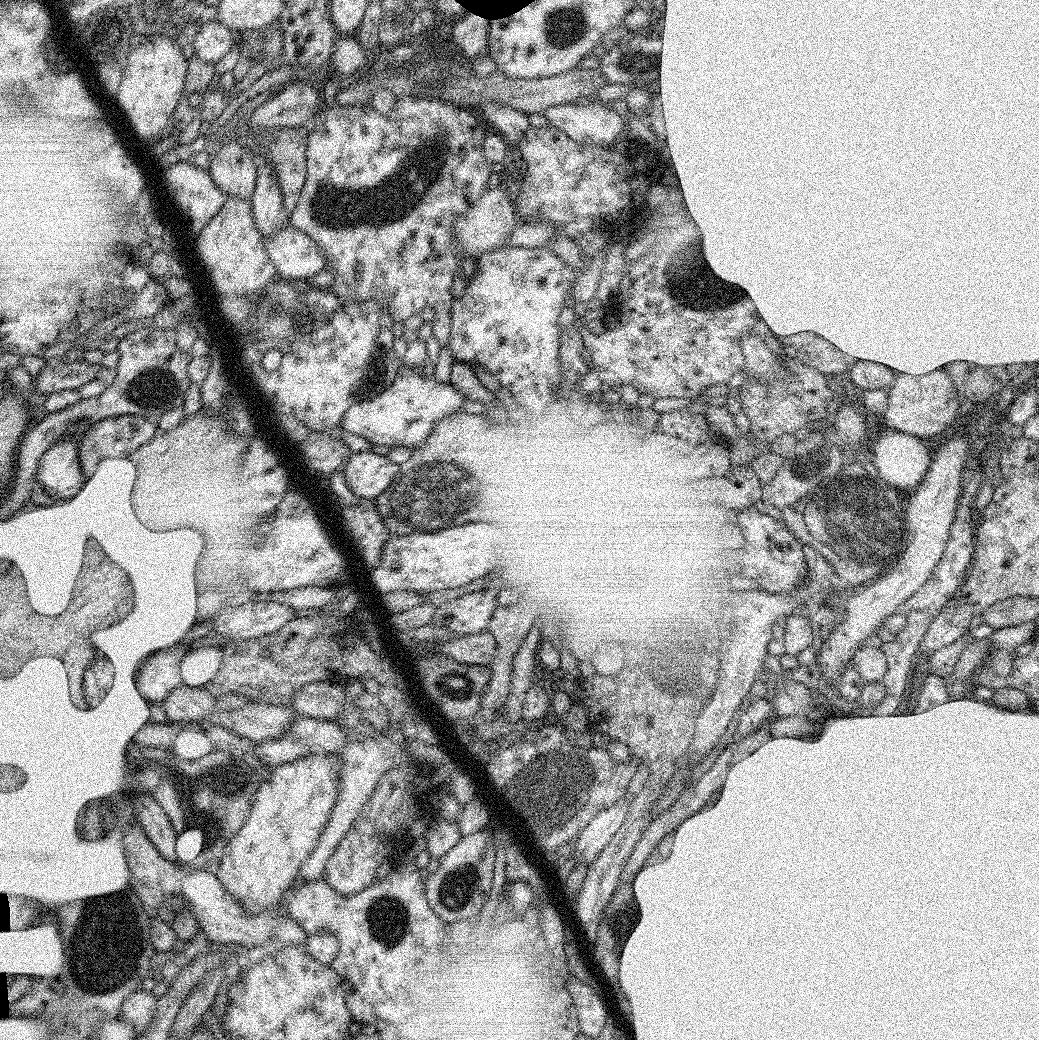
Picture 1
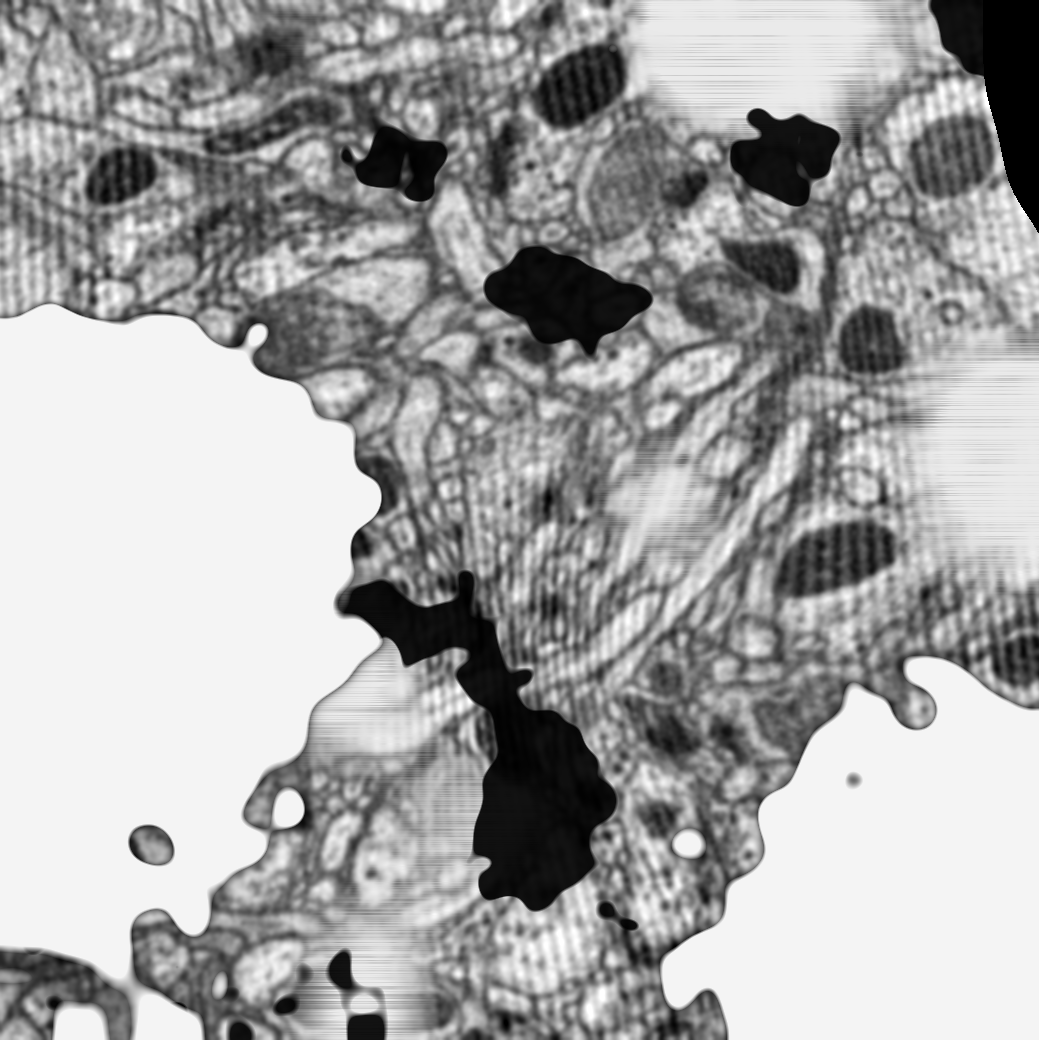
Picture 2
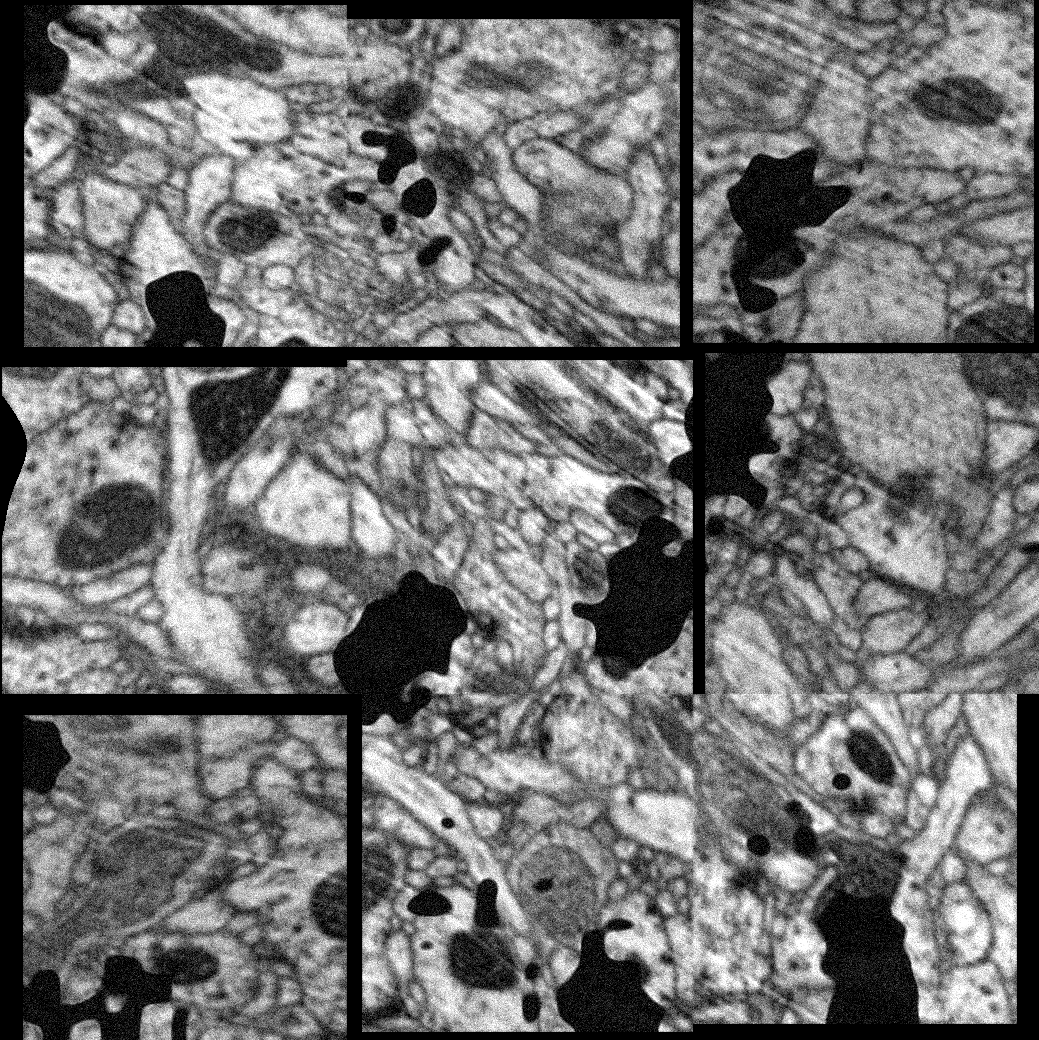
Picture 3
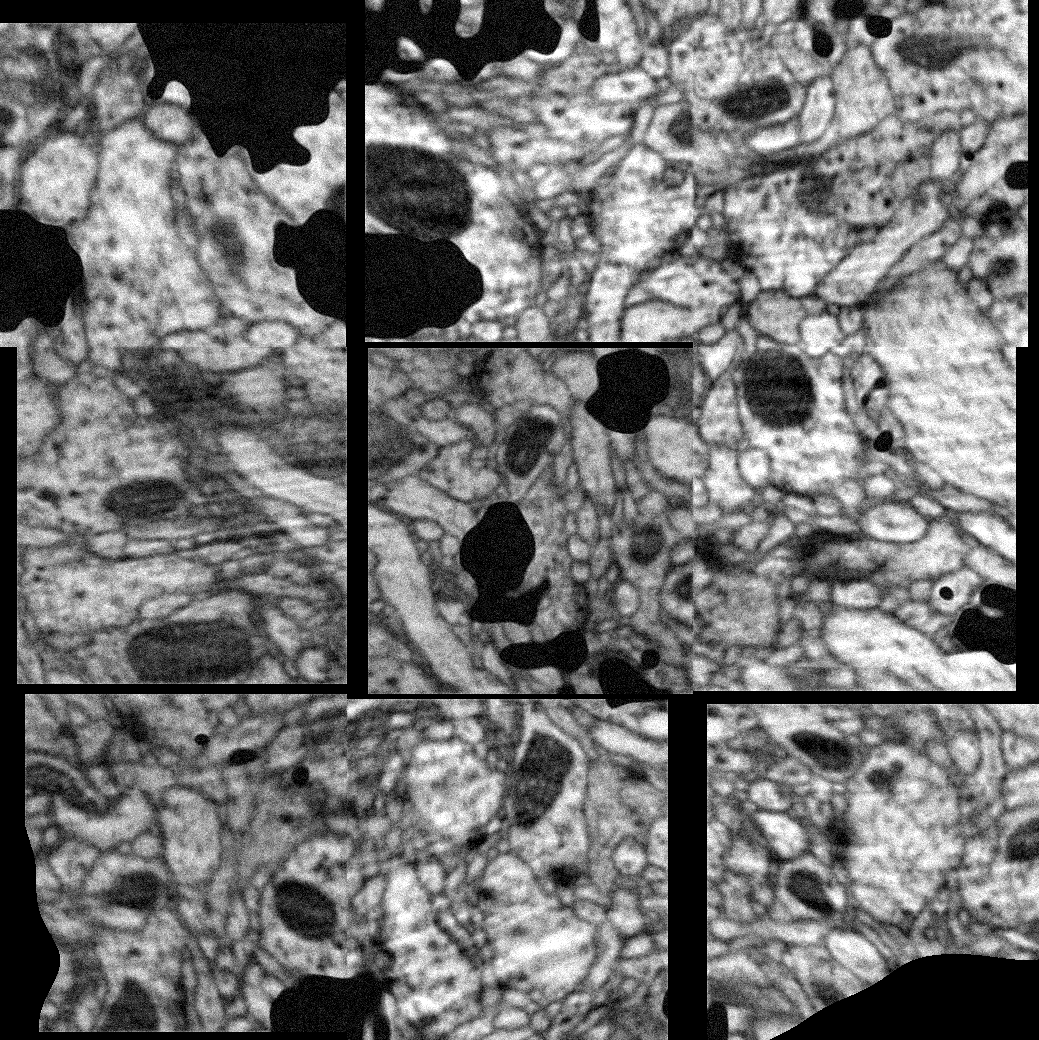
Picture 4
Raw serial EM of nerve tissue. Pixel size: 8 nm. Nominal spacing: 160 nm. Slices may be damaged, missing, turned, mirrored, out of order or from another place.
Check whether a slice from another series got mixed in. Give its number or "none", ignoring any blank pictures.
none

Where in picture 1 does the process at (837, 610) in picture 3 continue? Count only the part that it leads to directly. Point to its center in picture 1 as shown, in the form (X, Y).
(254, 620)

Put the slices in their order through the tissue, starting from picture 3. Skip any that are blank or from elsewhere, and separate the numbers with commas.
3, 2, 4, 1

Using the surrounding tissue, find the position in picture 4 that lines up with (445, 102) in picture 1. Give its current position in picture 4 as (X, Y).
(686, 18)

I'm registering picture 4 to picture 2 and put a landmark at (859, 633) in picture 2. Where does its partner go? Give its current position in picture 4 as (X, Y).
(190, 729)

